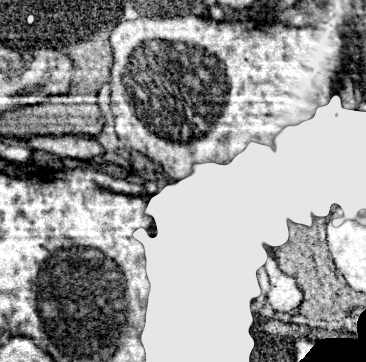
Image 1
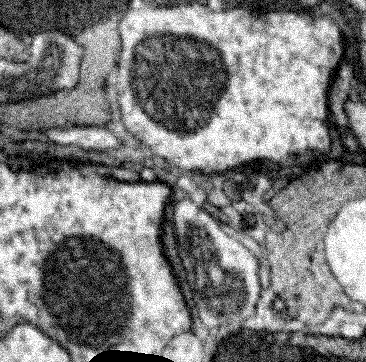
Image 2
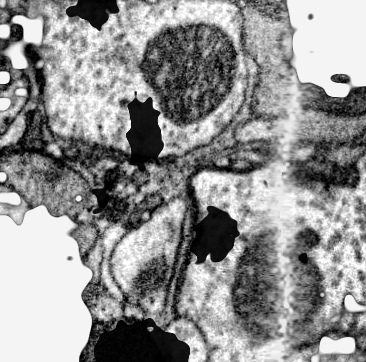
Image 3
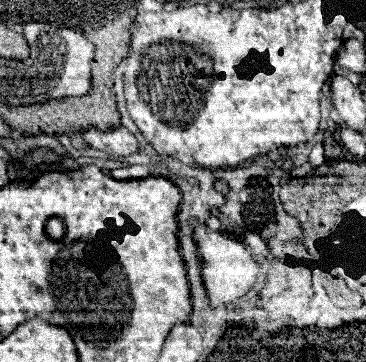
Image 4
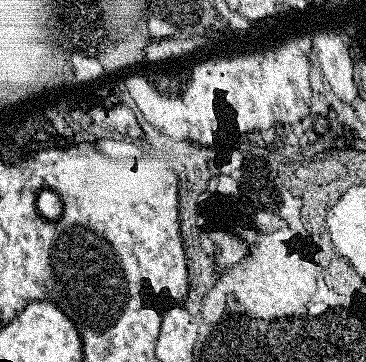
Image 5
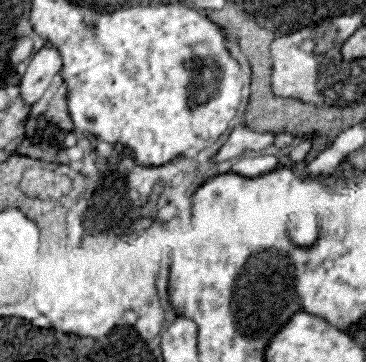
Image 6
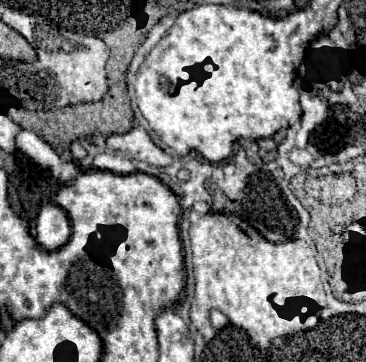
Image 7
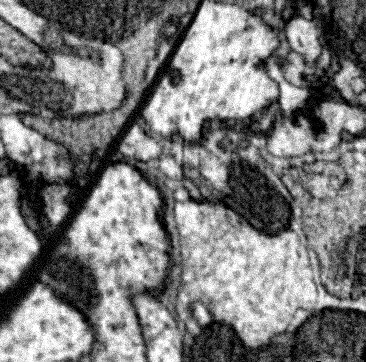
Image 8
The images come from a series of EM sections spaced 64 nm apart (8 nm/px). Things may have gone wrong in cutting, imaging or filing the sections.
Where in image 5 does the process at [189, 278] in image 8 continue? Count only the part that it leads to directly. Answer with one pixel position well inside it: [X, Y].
[280, 277]

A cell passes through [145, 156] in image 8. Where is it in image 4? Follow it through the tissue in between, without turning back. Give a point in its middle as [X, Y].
[119, 142]

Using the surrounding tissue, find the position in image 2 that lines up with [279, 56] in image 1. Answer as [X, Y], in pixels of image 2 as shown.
[282, 46]

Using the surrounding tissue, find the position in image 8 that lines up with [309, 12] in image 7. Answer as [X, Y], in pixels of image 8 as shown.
[293, 3]

